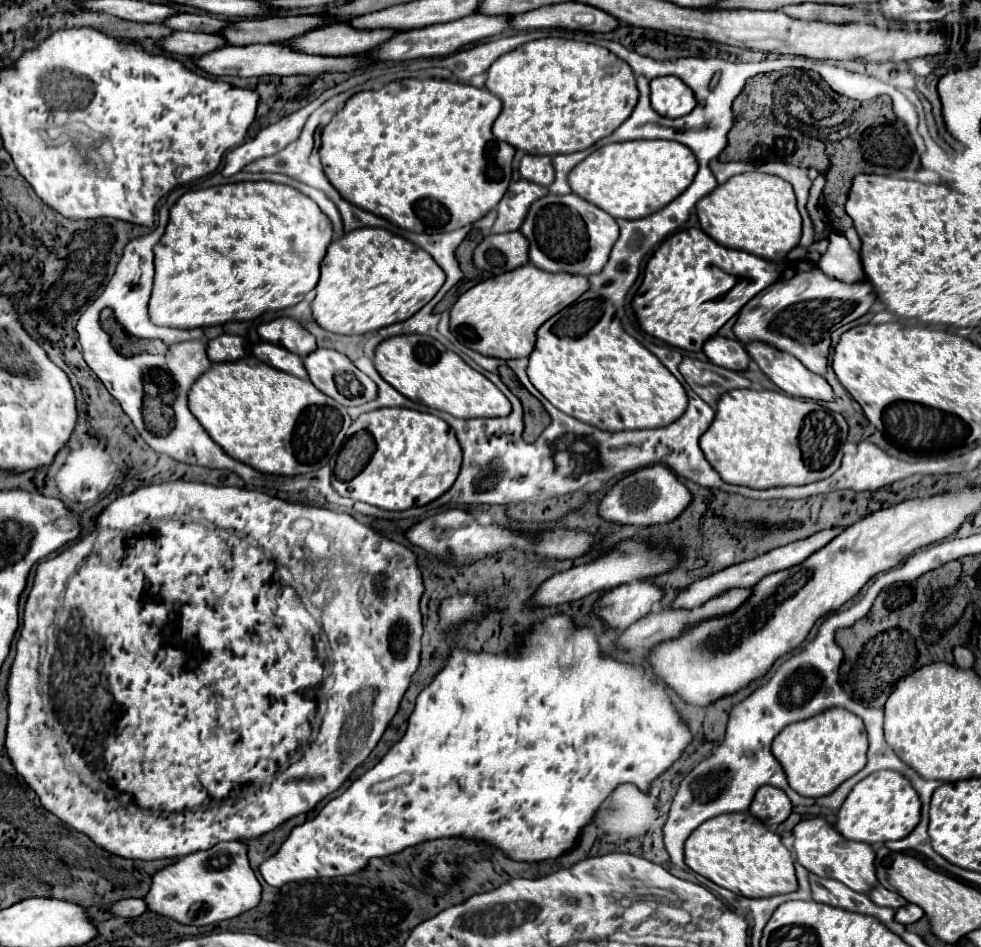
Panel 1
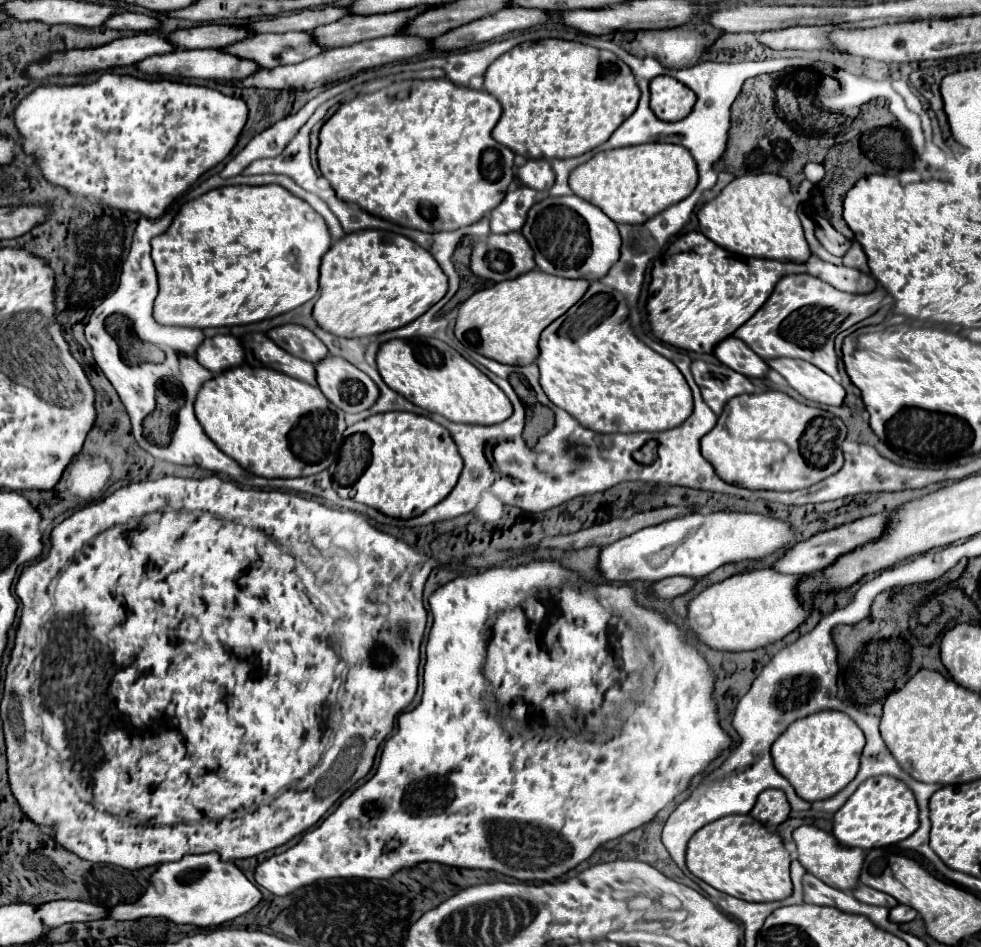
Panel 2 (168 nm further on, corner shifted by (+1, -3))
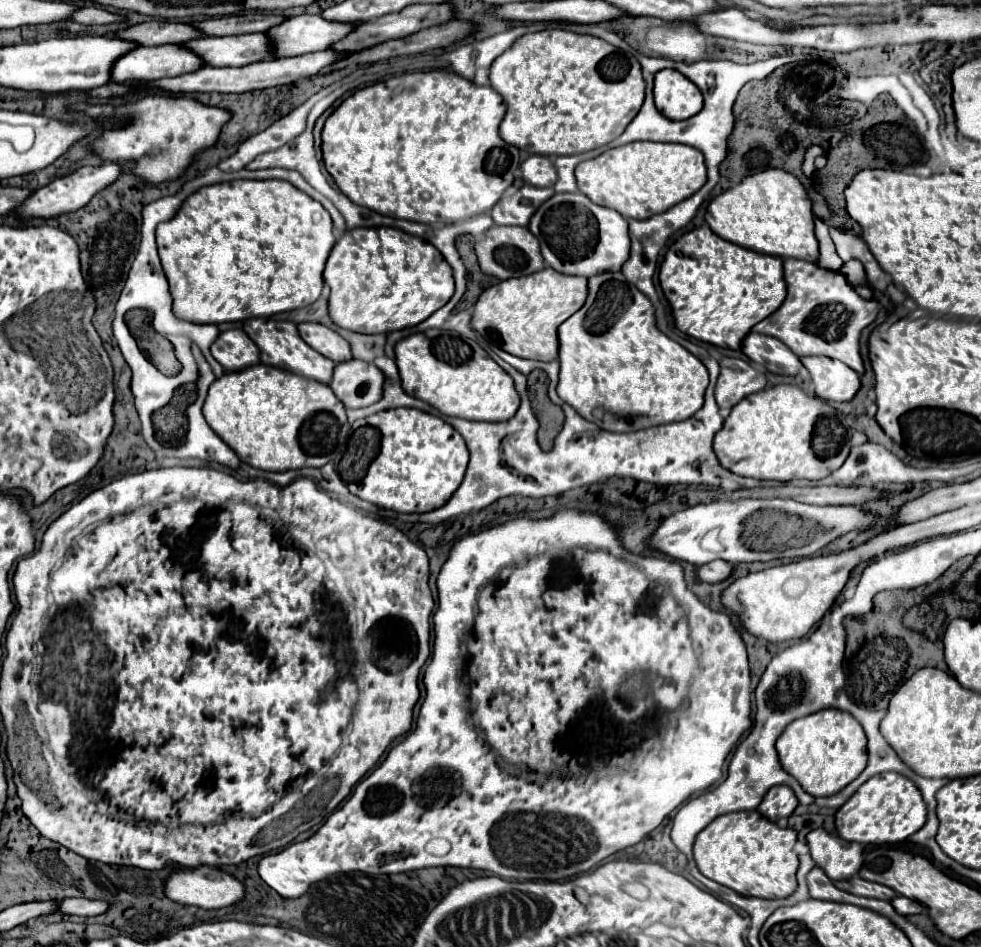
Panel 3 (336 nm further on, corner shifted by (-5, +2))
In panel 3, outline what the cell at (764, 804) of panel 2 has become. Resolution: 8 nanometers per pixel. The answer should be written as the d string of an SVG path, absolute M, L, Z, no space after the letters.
M776 785L764 795L758 811L770 821L778 821L782 817L790 817L796 807L798 807L798 799L794 791L786 785Z

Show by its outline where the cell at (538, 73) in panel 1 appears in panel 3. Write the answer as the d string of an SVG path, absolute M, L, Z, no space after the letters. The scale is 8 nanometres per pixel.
M554 29L554 31L540 31L540 33L528 33L522 39L518 39L506 53L502 53L490 67L490 85L502 95L504 103L506 103L506 115L500 123L500 135L506 143L524 149L528 153L538 153L538 155L576 155L576 153L586 153L592 151L596 147L602 147L606 143L610 143L612 139L616 139L626 125L634 119L634 115L640 111L642 103L644 103L644 79L642 79L642 69L640 63L636 61L636 57L626 55L622 49L606 43L604 39L592 37L592 35L578 35L578 33L570 33L570 31L562 31L562 29Z

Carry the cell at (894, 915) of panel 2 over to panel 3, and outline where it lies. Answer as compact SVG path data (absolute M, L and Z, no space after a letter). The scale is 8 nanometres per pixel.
M896 897L894 901L892 901L892 905L894 905L894 909L900 913L900 915L916 915L916 913L922 913L924 911L924 907L918 903L918 901L912 901L912 899L908 899L908 897Z

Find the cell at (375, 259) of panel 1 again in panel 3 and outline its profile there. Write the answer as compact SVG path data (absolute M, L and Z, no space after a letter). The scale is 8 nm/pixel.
M356 227L334 245L324 281L330 287L330 319L354 333L390 333L414 327L454 295L452 269L442 253L424 239L394 227Z

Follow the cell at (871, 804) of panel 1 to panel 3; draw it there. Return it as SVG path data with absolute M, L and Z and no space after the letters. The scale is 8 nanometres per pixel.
M880 773L868 779L836 813L838 835L856 843L900 843L926 823L926 803L918 787L900 773Z

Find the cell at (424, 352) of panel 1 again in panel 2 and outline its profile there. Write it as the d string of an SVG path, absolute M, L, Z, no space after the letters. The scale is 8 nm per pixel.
M438 338L390 340L378 350L376 364L380 376L394 392L450 422L496 424L512 416L512 404L506 394L460 352Z

